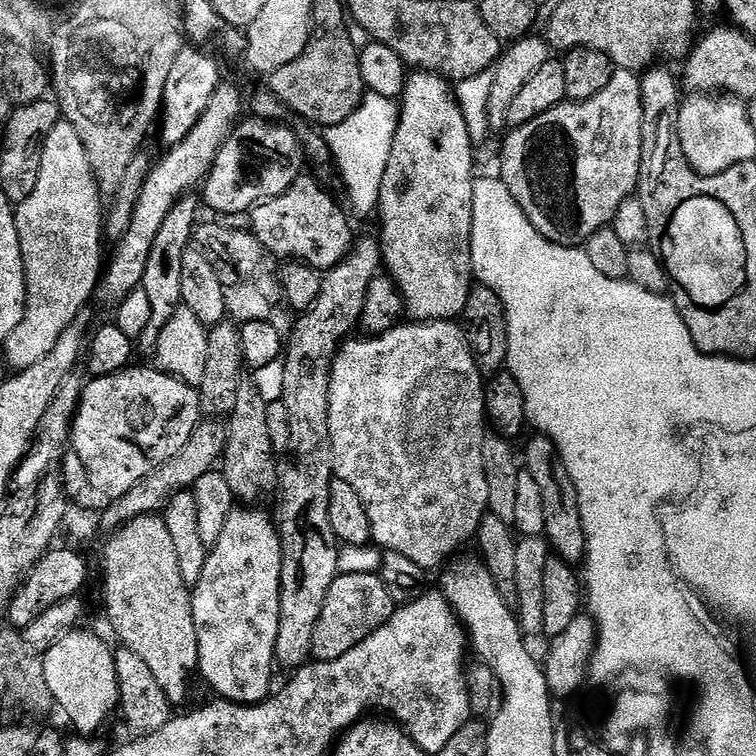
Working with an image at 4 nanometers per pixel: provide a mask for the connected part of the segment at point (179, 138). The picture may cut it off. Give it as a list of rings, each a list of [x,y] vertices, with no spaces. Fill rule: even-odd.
[[[186,46],[176,55],[174,66],[170,66],[170,78],[166,78],[164,107],[158,120],[158,132],[160,128],[160,136],[166,145],[181,144],[190,130],[198,126],[198,122],[206,114],[206,106],[210,106],[214,90],[218,90],[221,82],[219,62],[203,47]]]

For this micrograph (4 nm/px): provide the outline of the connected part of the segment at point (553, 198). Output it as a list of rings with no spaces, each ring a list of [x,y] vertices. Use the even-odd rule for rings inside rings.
[[[630,70],[613,71],[610,78],[610,86],[602,90],[602,94],[594,94],[594,98],[579,102],[565,102],[556,108],[550,109],[546,114],[534,118],[528,124],[523,124],[520,128],[512,128],[509,136],[504,140],[504,153],[500,156],[499,179],[510,190],[514,202],[522,206],[526,218],[530,218],[532,225],[540,231],[550,242],[561,244],[564,248],[579,248],[587,245],[588,239],[594,234],[598,234],[603,228],[609,227],[618,214],[619,207],[627,200],[633,199],[634,193],[640,186],[640,170],[644,166],[644,151],[642,142],[644,141],[644,107],[642,106],[642,90],[640,89],[640,76]]]

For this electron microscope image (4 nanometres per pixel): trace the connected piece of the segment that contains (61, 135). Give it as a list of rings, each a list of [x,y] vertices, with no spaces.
[[[61,122],[50,130],[50,138],[44,143],[42,154],[42,174],[38,174],[38,187],[34,194],[26,198],[26,202],[15,205],[16,225],[18,226],[18,242],[22,246],[22,262],[26,274],[26,290],[28,301],[24,307],[24,317],[18,326],[14,326],[14,334],[2,346],[3,359],[12,370],[23,370],[42,362],[50,350],[62,338],[62,334],[71,324],[81,319],[80,311],[88,304],[92,291],[97,291],[102,280],[102,260],[100,264],[100,240],[105,239],[104,222],[106,208],[102,203],[99,188],[90,170],[90,162],[86,158],[86,150],[82,146],[82,138],[78,138],[78,130],[67,122]]]

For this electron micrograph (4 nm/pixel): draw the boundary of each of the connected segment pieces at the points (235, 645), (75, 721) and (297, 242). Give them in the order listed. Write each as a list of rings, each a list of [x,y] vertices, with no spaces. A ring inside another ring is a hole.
[[[233,510],[228,516],[226,526],[218,538],[218,542],[207,553],[202,576],[195,587],[191,589],[192,613],[194,614],[194,630],[198,634],[198,665],[199,675],[204,675],[204,680],[217,693],[219,699],[229,700],[232,704],[261,704],[268,699],[272,688],[272,668],[276,664],[276,639],[278,638],[278,626],[280,625],[280,579],[282,578],[282,562],[284,561],[284,547],[280,544],[280,533],[273,517],[260,510]]]
[[[85,630],[67,632],[61,640],[54,642],[42,659],[46,670],[46,683],[50,685],[53,701],[68,715],[68,720],[77,728],[79,735],[92,738],[108,720],[120,703],[120,683],[114,670],[117,657],[113,649],[100,636]]]
[[[301,178],[278,198],[253,208],[250,213],[250,230],[264,247],[265,253],[281,256],[284,262],[308,264],[321,274],[339,266],[354,243],[349,213],[323,188],[309,178]]]

